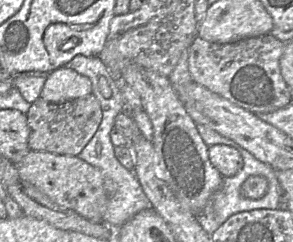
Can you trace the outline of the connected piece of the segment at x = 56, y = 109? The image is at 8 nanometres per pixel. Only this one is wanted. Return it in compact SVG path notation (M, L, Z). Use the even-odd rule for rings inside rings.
M92 94L63 103L51 103L39 97L31 103L26 115L30 129L30 150L78 156L97 131L102 119L102 109L100 102Z

